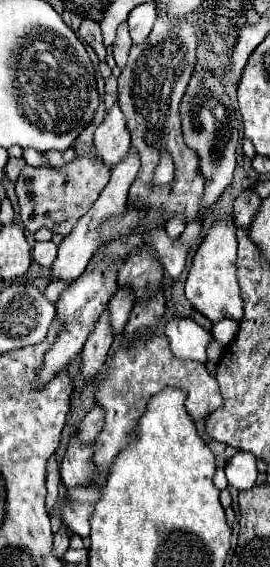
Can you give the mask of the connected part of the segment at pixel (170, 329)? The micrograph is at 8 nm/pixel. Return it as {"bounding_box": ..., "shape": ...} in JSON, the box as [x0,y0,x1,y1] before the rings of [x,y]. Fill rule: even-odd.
{"bounding_box":[164,317,212,363],"shape":[[[174,317],[166,321],[164,333],[170,341],[170,349],[180,359],[192,359],[206,363],[206,347],[212,335],[188,317]]]}

